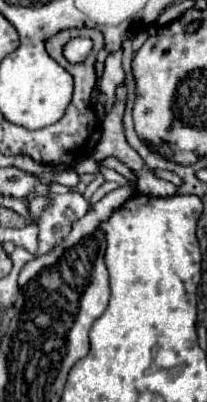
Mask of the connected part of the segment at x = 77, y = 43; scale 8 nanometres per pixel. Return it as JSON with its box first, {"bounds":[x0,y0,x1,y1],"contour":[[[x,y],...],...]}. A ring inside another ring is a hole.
{"bounds":[63,38,87,64],"contour":[[[75,38],[73,42],[69,42],[69,44],[63,48],[63,54],[65,54],[65,58],[67,58],[69,62],[73,62],[73,64],[79,64],[79,62],[83,62],[83,60],[87,58],[87,54],[81,52],[81,38]]]}

